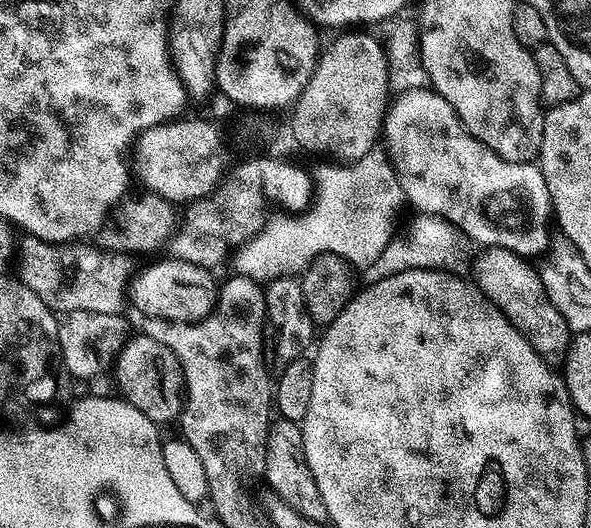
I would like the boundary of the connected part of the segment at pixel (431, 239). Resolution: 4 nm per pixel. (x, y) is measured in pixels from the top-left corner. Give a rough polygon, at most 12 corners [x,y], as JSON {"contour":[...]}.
{"contour":[[414,214],[364,282],[404,271],[453,273],[467,240],[437,215]]}

